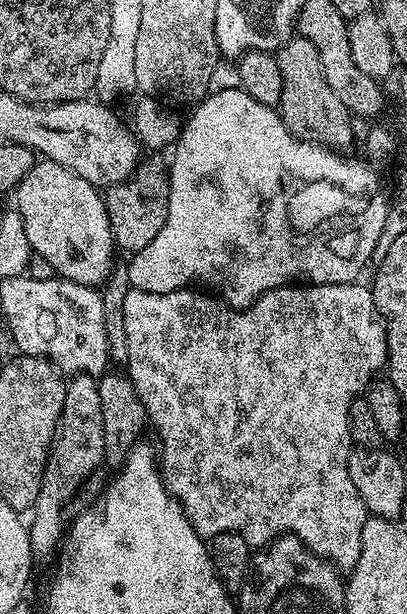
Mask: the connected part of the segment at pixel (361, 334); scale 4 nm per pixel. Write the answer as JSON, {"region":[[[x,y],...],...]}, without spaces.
{"region":[[[288,283],[282,285],[279,289],[270,289],[267,293],[262,293],[260,297],[255,299],[255,304],[250,305],[247,309],[233,309],[230,305],[220,300],[218,296],[208,295],[206,292],[203,292],[204,294],[194,293],[194,288],[191,287],[169,291],[168,293],[150,293],[140,289],[131,289],[125,295],[123,314],[125,315],[125,339],[129,347],[125,372],[131,378],[133,387],[145,407],[148,422],[152,426],[155,424],[155,429],[159,432],[159,441],[163,444],[163,453],[161,449],[161,472],[163,481],[167,485],[167,490],[171,492],[172,497],[175,497],[181,503],[181,507],[185,511],[193,531],[197,531],[199,537],[210,539],[222,533],[239,533],[247,540],[248,545],[252,547],[266,547],[276,537],[280,537],[283,534],[291,534],[295,537],[300,537],[317,556],[330,561],[336,569],[350,571],[355,568],[357,559],[361,555],[361,531],[365,527],[369,514],[365,503],[361,499],[361,495],[357,491],[357,487],[353,487],[353,479],[349,475],[349,467],[347,466],[349,455],[353,452],[353,442],[351,440],[351,432],[349,431],[349,411],[351,410],[352,401],[356,400],[360,395],[366,394],[367,386],[371,384],[373,378],[378,374],[375,372],[378,369],[380,372],[387,364],[387,332],[383,326],[383,320],[379,317],[370,288],[366,284],[364,286],[359,284],[312,285],[310,283]]]}

